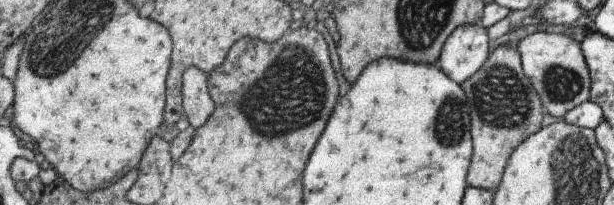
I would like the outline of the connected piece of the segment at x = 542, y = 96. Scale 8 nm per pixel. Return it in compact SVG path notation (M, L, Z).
M536 32L514 42L523 74L538 96L544 113L562 120L576 106L589 101L589 73L580 46L552 32Z

